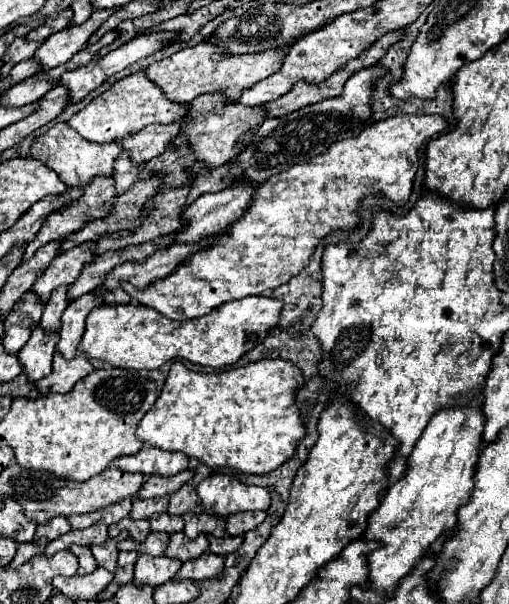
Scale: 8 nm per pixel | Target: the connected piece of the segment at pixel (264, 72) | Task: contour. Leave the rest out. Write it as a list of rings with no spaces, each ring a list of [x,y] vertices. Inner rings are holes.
[[[202,41],[196,47],[182,49],[182,51],[174,53],[172,57],[166,57],[166,59],[150,65],[148,69],[144,69],[144,73],[148,75],[150,81],[154,81],[154,83],[158,83],[158,87],[162,87],[162,91],[166,93],[166,97],[170,101],[190,103],[198,95],[212,93],[212,91],[222,91],[226,95],[226,99],[238,101],[242,89],[252,87],[256,81],[262,81],[264,77],[272,75],[280,69],[288,49],[290,49],[290,45],[286,45],[286,49],[272,49],[272,51],[266,49],[266,53],[246,53],[246,55],[238,57],[238,55],[226,53],[222,47],[214,45],[212,41]]]

